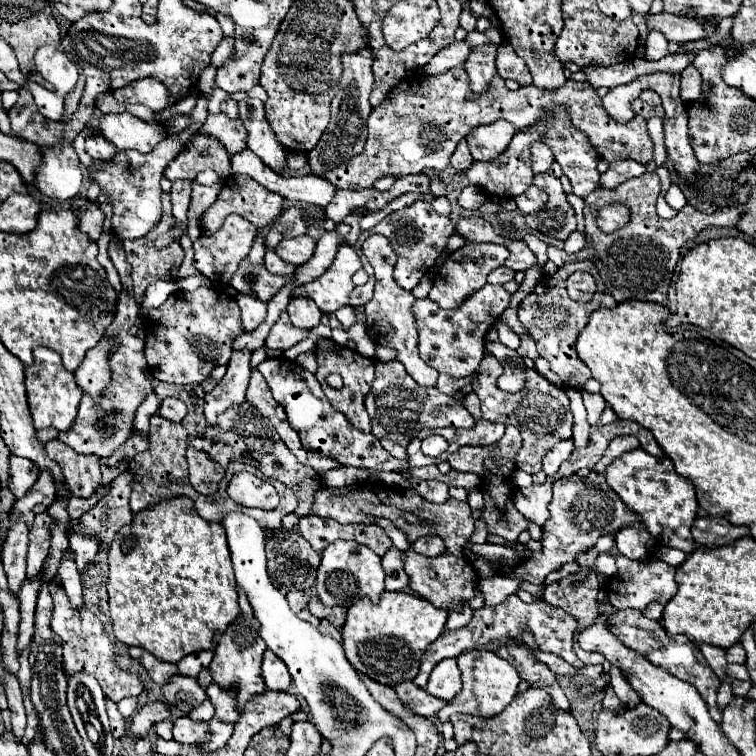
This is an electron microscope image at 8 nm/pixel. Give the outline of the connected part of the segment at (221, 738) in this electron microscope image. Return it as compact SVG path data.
M214 717L212 721L208 721L208 727L210 727L212 739L210 739L208 743L198 745L198 747L200 747L202 751L218 751L218 749L222 749L222 747L226 745L226 741L230 739L234 725L232 725L232 723L224 723L224 721L220 721L218 717Z

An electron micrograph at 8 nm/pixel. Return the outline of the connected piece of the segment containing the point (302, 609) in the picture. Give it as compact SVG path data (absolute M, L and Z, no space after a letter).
M290 591L288 595L286 595L286 599L288 599L288 603L290 603L290 609L300 617L300 619L304 619L304 621L308 621L308 623L312 623L312 625L318 625L320 621L308 611L308 595L306 593L302 593L302 591Z

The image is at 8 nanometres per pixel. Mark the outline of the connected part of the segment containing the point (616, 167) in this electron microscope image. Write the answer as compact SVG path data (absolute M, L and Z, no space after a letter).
M616 161L608 167L606 173L602 173L600 177L600 185L606 189L616 189L620 183L632 179L632 177L640 177L644 173L644 165L638 161Z

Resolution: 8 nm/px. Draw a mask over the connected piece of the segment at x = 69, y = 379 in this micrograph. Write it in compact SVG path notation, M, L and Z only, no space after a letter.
M38 347L34 353L34 363L26 367L26 391L28 391L28 405L34 419L36 429L56 427L58 431L68 431L74 425L78 403L82 397L82 389L76 385L74 373L68 373L60 361L60 355L52 349Z

